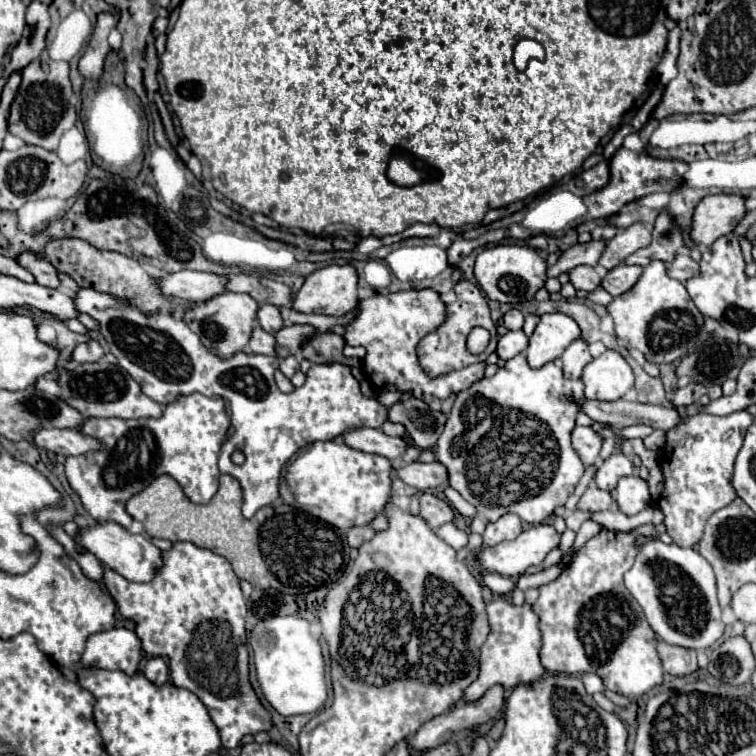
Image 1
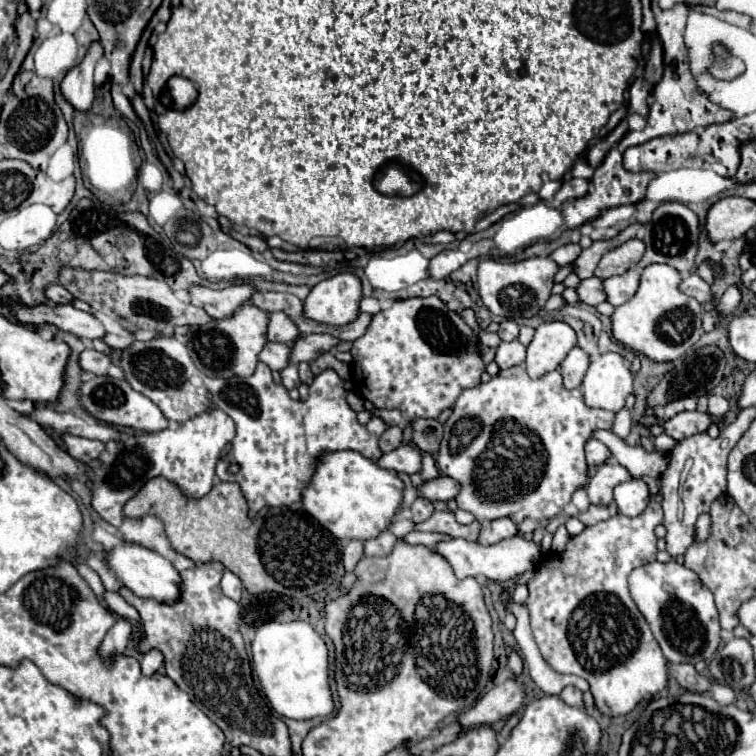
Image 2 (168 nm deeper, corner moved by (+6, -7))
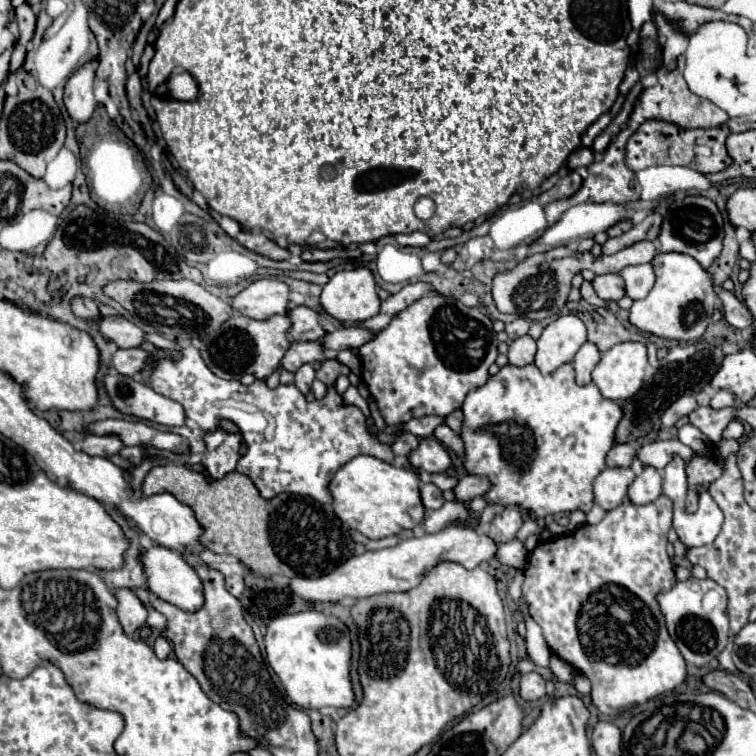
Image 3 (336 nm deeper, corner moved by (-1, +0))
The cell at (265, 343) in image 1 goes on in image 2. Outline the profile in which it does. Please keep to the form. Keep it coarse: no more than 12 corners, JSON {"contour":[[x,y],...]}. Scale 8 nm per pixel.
{"contour":[[267,343],[259,359],[271,371],[289,365],[291,345]]}

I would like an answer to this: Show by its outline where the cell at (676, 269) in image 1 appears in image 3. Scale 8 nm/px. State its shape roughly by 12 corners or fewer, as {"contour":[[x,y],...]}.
{"contour":[[718,288],[724,320],[748,328],[752,314],[732,292]]}

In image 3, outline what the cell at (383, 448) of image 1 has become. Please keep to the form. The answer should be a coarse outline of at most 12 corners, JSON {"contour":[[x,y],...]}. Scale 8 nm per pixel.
{"contour":[[422,438],[408,456],[412,468],[442,472],[450,456],[436,438]]}

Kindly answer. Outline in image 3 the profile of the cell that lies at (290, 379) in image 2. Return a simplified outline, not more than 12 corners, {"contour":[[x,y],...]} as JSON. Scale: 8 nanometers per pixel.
{"contour":[[302,364],[296,370],[294,384],[302,394],[308,394],[314,368]]}

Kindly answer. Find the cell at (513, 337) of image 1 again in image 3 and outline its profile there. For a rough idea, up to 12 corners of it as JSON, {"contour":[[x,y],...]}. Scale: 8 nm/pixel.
{"contour":[[530,336],[512,340],[508,360],[512,366],[534,362],[536,342]]}

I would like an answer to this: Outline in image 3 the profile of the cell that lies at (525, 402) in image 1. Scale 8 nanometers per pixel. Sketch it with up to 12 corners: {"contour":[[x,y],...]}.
{"contour":[[572,364],[502,366],[460,438],[488,504],[588,512],[624,416]]}

